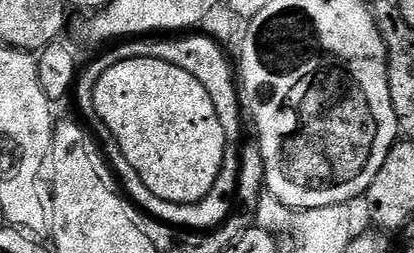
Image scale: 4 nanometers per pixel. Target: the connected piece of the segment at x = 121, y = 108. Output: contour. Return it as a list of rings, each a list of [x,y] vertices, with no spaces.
[[[129,59],[112,65],[112,69],[96,81],[93,114],[104,121],[110,135],[116,137],[116,145],[124,149],[124,157],[128,157],[132,169],[136,169],[140,181],[144,181],[156,197],[188,207],[212,193],[228,146],[224,125],[220,125],[220,117],[216,117],[212,97],[208,97],[204,85],[200,85],[192,73],[180,69],[180,65],[159,59]]]

